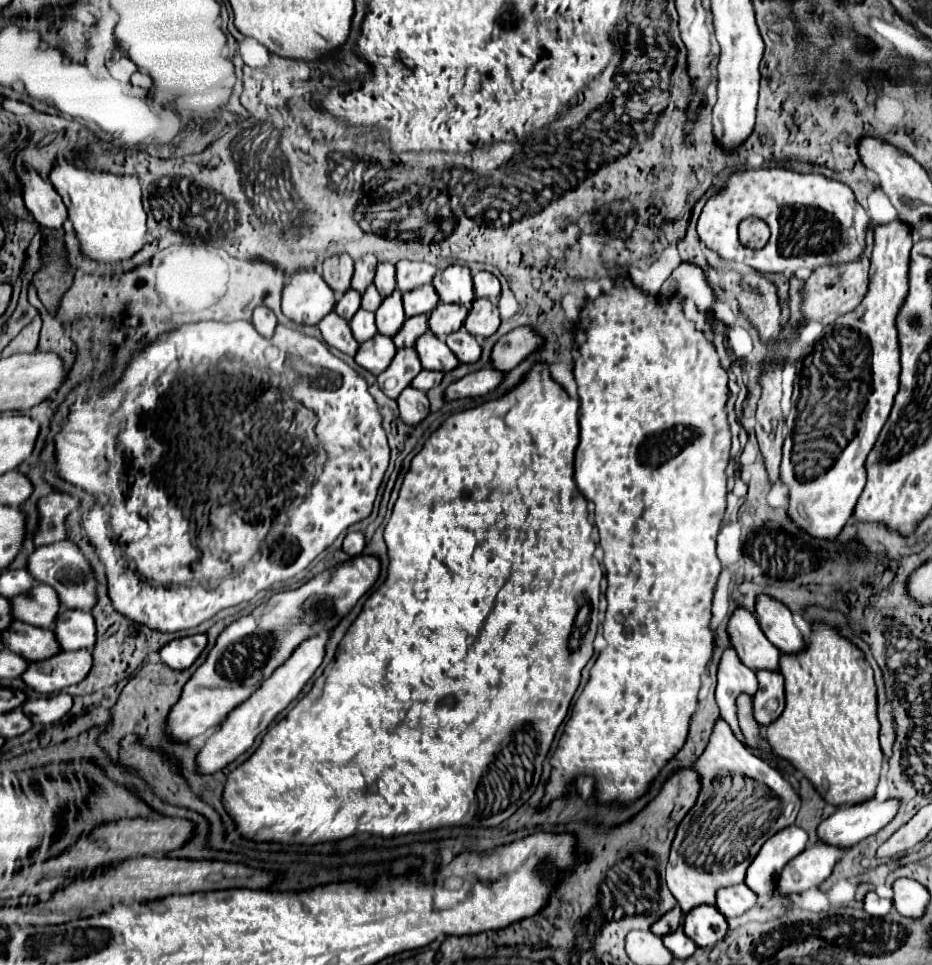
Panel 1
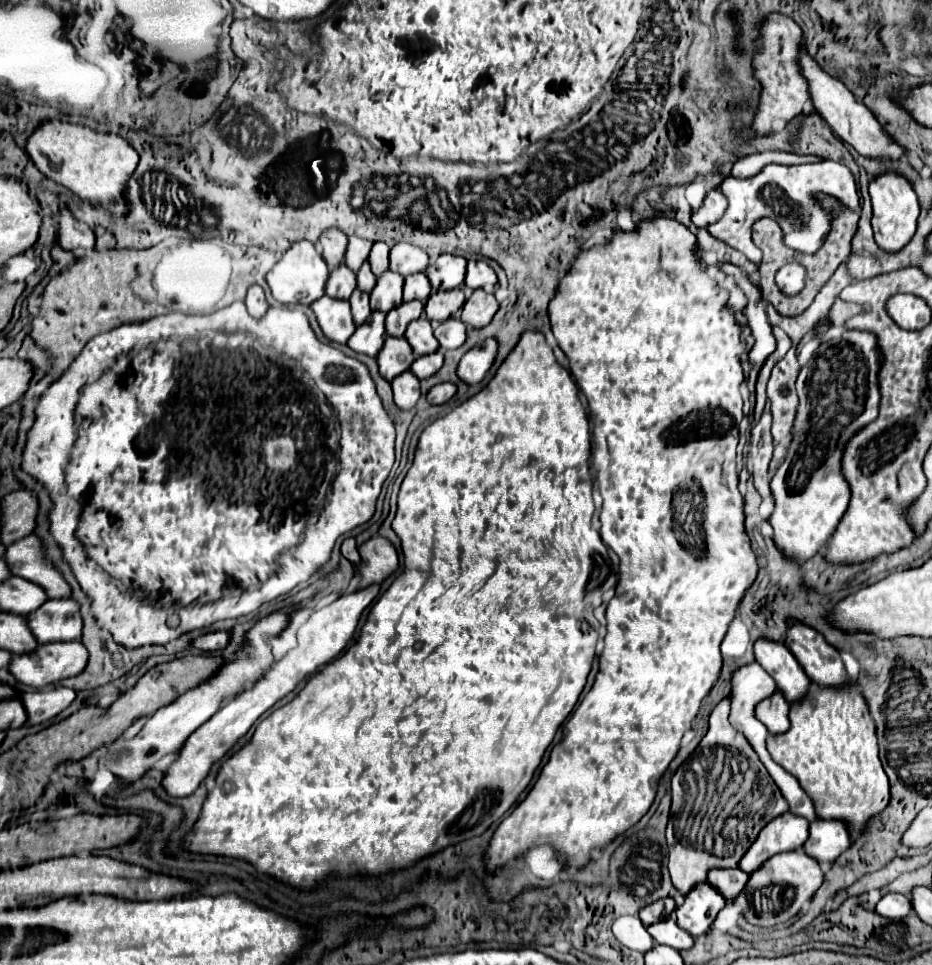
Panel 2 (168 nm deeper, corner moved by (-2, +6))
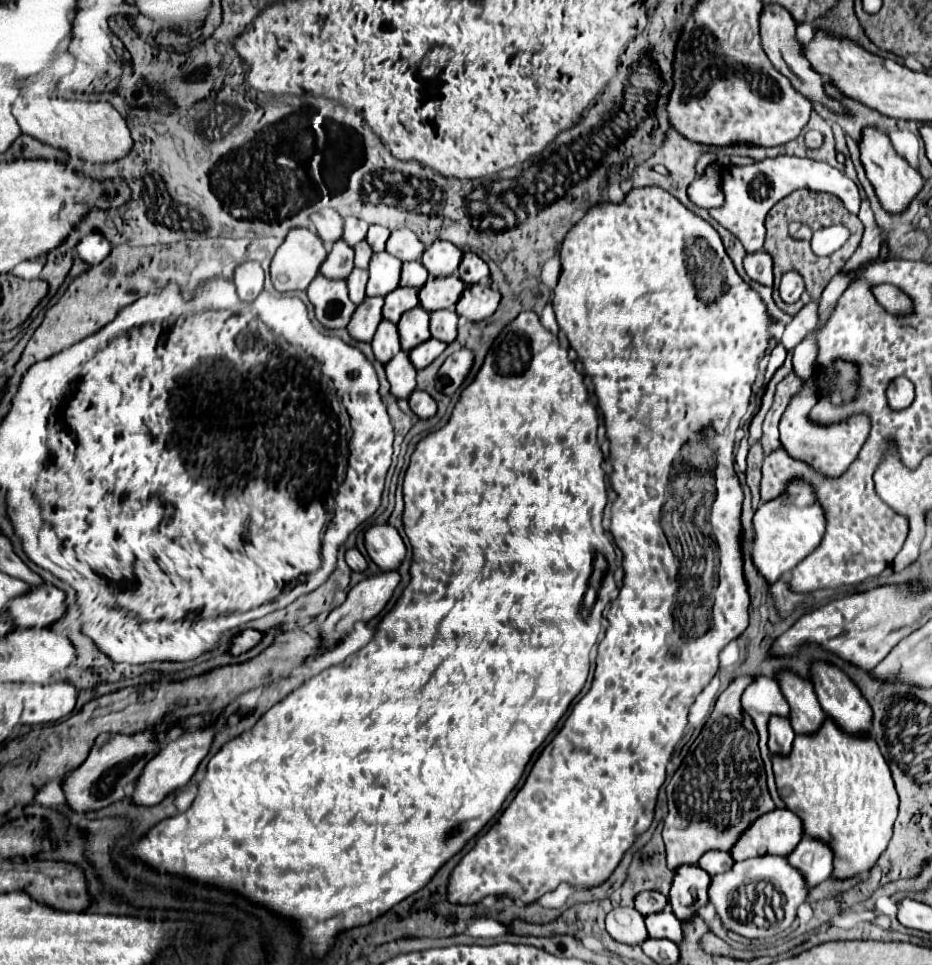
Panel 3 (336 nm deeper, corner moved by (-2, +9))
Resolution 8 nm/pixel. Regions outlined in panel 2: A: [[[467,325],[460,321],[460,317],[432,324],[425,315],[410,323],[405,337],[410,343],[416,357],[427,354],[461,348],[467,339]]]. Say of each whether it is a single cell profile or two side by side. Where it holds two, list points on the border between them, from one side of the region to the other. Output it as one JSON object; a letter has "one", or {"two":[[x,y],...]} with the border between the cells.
{"A":{"two":[[433,324],[433,336],[439,343],[441,350]]}}

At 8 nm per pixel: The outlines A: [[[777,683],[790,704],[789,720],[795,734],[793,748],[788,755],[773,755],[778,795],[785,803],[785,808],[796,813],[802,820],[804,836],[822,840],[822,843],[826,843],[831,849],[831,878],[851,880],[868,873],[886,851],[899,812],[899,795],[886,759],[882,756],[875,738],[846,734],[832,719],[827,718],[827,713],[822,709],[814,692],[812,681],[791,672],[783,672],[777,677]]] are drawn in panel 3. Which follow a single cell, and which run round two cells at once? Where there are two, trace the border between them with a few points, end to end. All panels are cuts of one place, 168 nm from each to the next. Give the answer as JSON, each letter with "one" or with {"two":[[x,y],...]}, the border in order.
{"A":{"two":[[827,718],[812,734],[797,734],[795,736]]}}

